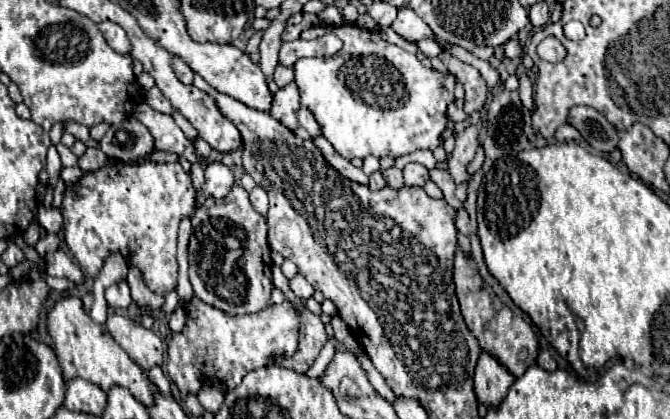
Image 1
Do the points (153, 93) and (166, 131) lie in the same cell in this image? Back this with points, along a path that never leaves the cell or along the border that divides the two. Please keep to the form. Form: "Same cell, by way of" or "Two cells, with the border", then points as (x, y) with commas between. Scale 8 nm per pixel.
Two cells, with the border (144, 100), (152, 108), (154, 108), (155, 111), (162, 112), (162, 114), (172, 115)

